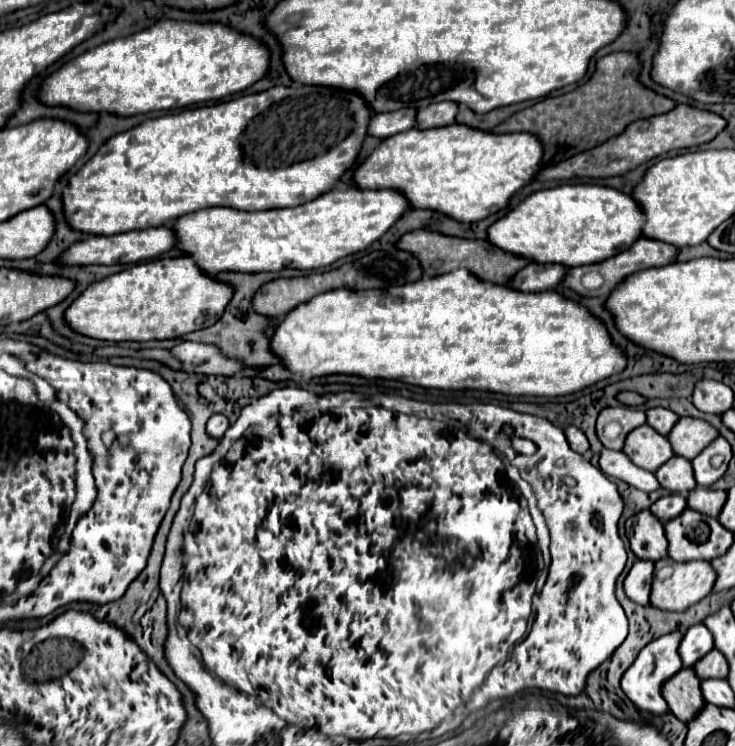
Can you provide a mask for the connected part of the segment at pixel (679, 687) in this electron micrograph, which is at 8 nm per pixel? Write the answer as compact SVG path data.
M680 669L672 679L664 683L662 695L670 711L682 723L690 723L704 707L700 679L694 675L694 669Z

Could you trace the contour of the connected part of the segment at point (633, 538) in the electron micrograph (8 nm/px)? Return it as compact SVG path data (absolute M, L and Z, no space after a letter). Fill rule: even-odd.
M640 511L626 521L626 537L630 541L632 553L638 559L658 561L668 555L664 525L650 511Z

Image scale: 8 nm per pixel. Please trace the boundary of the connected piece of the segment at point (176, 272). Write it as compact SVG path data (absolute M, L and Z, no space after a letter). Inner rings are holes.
M166 257L90 283L66 309L64 321L72 331L100 341L162 341L214 325L230 299L232 287L198 271L194 259Z

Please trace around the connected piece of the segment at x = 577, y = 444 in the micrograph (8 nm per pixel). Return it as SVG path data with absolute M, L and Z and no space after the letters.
M568 427L564 433L566 433L566 439L568 439L572 451L576 451L580 455L586 455L588 453L588 447L590 447L588 445L588 439L586 439L586 435L578 427Z

